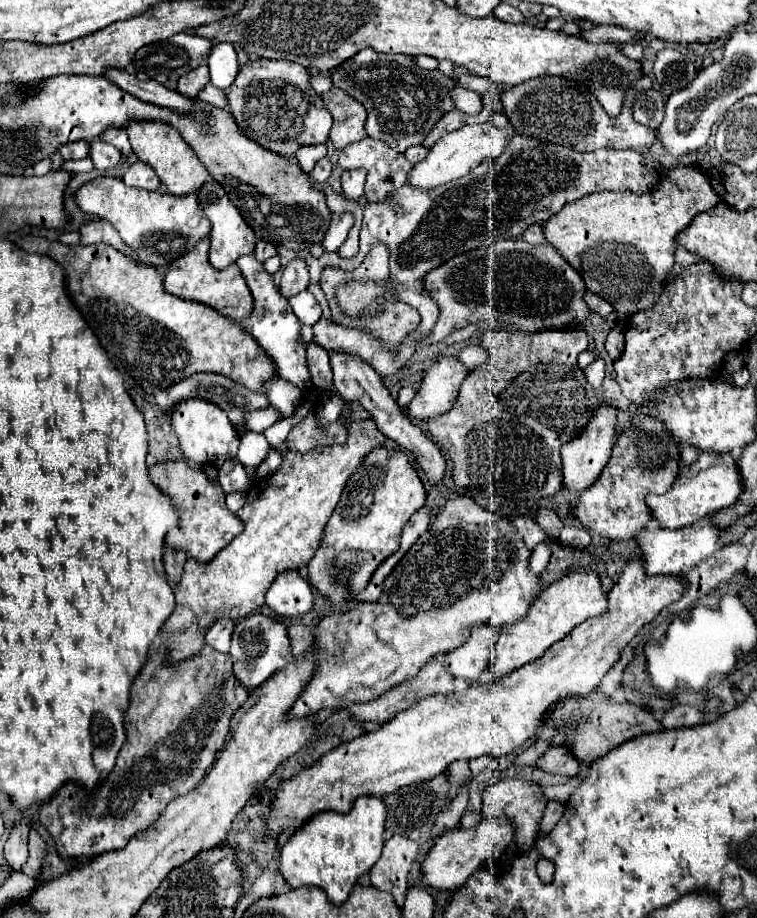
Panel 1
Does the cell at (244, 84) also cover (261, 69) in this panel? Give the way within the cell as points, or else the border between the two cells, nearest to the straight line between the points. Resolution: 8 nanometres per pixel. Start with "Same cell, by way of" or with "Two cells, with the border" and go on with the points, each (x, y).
Same cell, by way of (250, 71)

